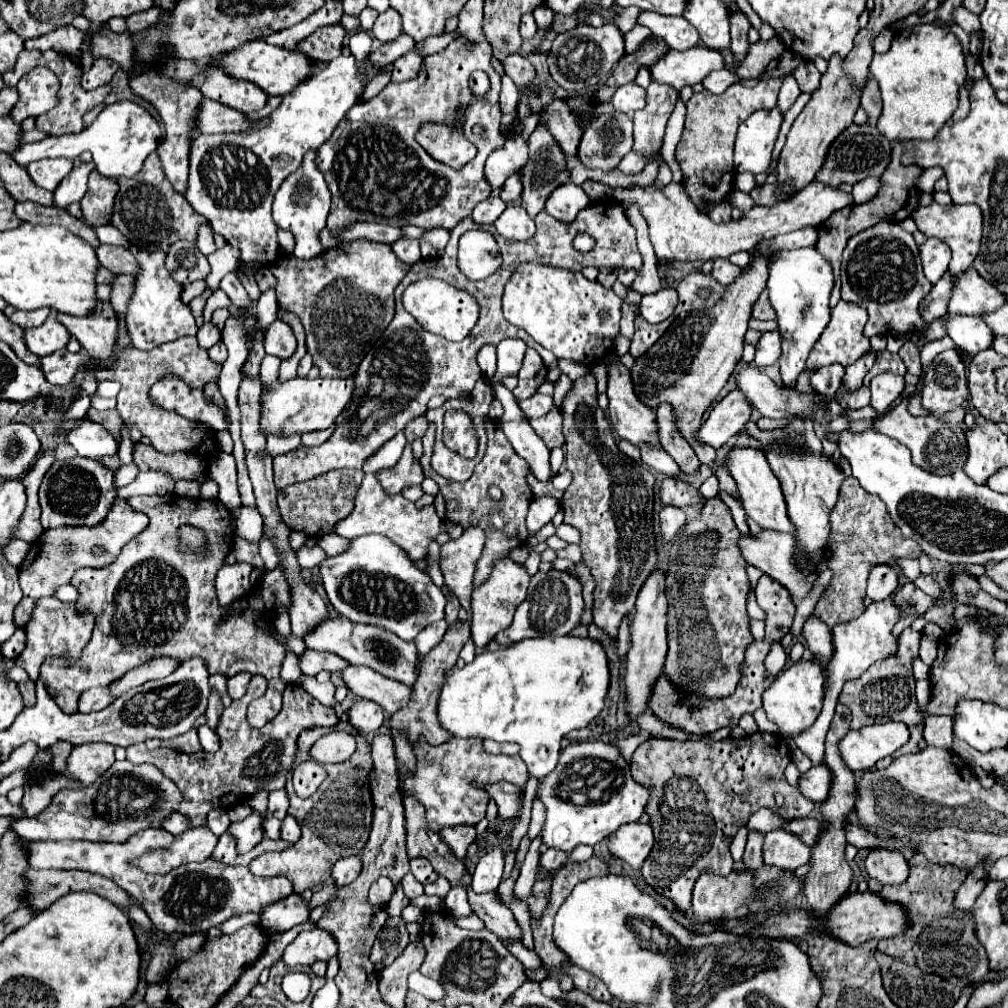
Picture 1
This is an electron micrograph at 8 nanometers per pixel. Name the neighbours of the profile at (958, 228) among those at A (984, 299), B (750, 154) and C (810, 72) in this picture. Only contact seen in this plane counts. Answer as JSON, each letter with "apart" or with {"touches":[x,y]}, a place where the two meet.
{"A":{"touches":[962,271]},"B":"apart","C":"apart"}

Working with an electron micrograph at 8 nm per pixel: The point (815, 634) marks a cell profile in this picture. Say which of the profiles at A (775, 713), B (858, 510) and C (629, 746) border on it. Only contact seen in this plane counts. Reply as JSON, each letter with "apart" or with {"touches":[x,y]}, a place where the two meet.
{"A":{"touches":[819,665]},"B":{"touches":[822,620]},"C":"apart"}

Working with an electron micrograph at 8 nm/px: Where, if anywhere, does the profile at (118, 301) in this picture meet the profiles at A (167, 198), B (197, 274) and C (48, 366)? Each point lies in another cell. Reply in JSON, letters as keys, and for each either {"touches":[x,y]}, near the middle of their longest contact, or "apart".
{"A":"apart","B":"apart","C":"apart"}

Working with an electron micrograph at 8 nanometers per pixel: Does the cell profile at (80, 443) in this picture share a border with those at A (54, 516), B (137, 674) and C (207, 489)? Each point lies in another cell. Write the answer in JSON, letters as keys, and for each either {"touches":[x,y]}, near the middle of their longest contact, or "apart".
{"A":{"touches":[88,457]},"B":"apart","C":"apart"}

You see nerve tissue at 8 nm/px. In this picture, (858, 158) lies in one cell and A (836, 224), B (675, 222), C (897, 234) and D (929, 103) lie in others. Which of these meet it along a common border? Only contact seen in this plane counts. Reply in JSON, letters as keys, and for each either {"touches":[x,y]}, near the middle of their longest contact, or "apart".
{"A":{"touches":[890,160]},"B":{"touches":[826,184]},"C":"apart","D":{"touches":[883,135]}}

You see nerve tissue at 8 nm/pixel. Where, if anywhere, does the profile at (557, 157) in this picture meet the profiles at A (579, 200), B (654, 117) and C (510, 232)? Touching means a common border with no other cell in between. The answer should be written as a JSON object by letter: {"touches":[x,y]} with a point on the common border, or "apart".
{"A":{"touches":[552,192]},"B":"apart","C":{"touches":[526,212]}}

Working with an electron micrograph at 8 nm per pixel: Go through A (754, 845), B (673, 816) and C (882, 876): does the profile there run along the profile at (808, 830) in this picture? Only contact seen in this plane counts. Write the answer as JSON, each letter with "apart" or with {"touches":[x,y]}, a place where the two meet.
{"A":"apart","B":{"touches":[797,818]},"C":"apart"}

